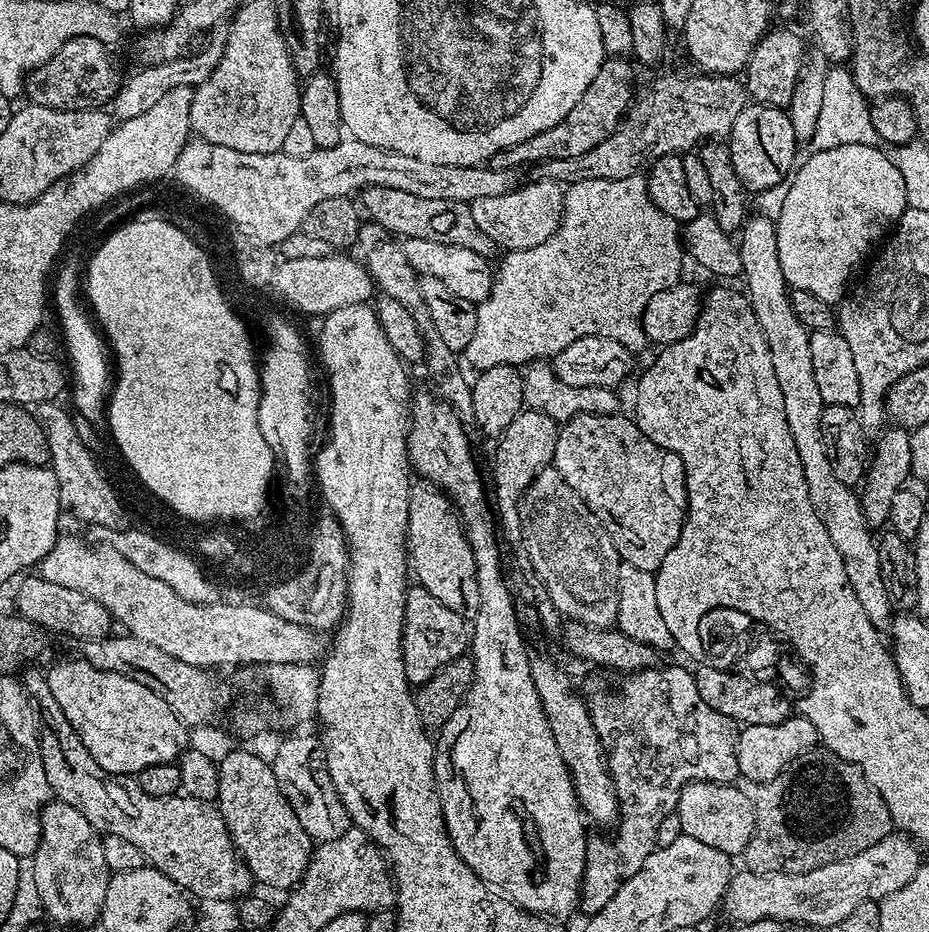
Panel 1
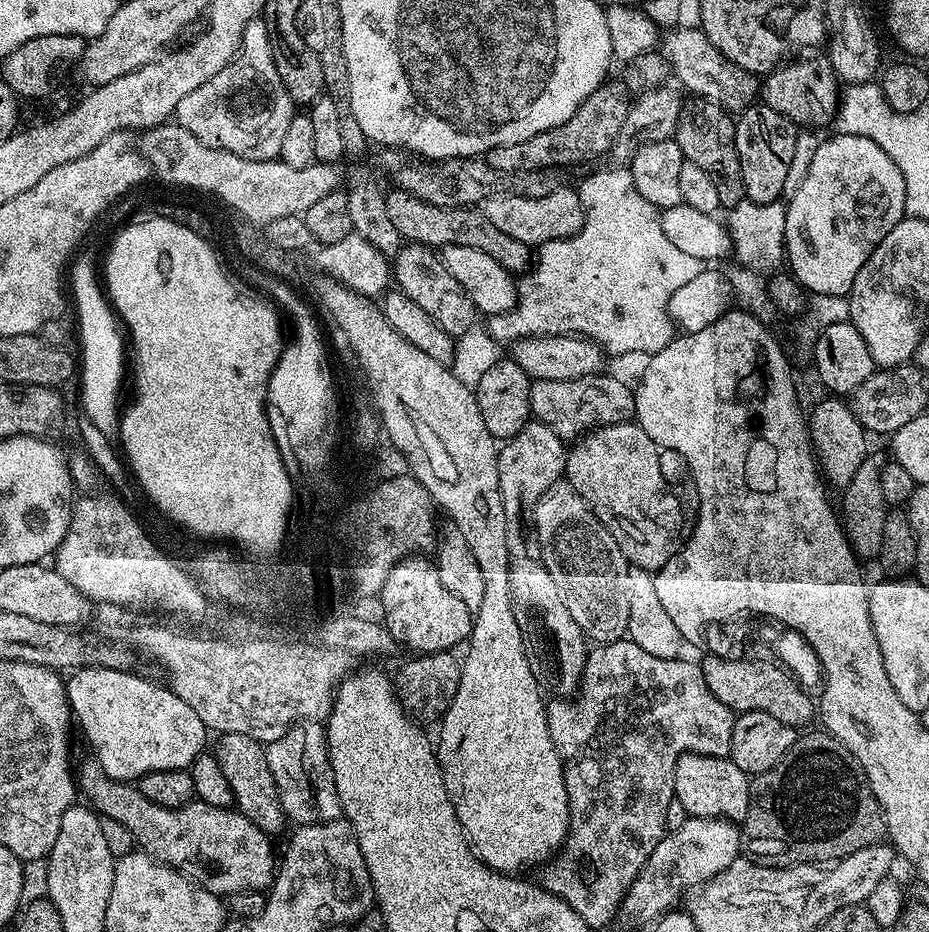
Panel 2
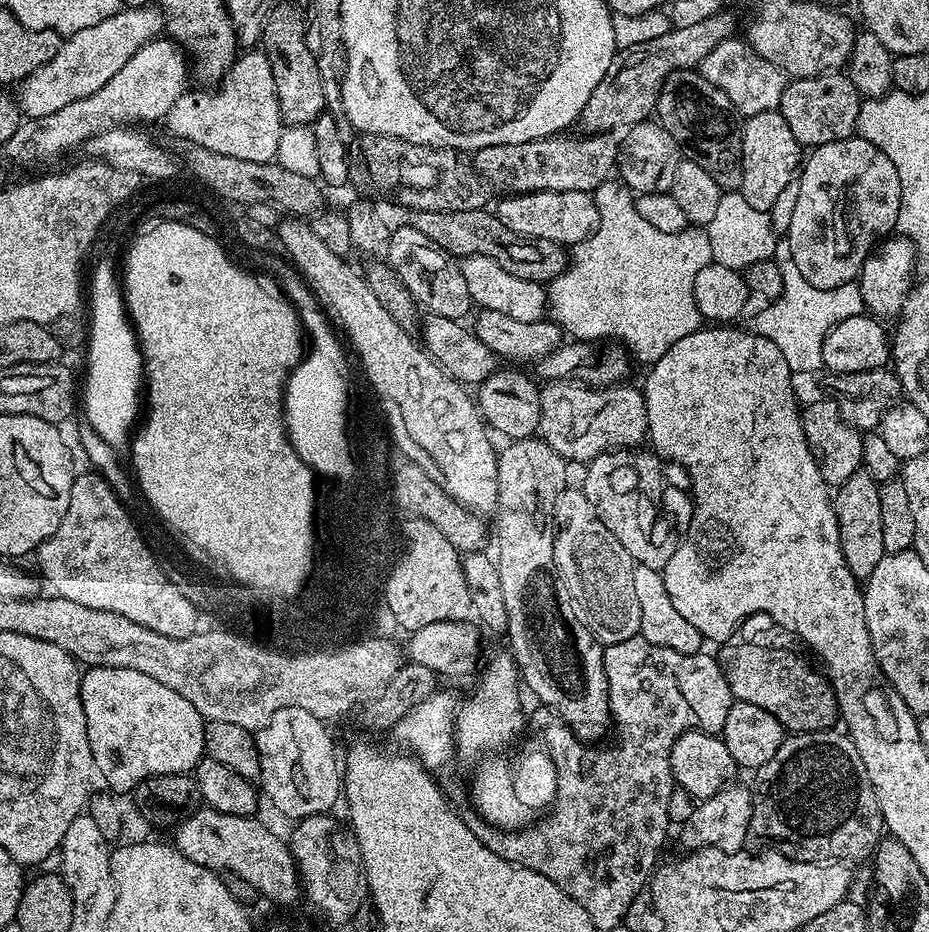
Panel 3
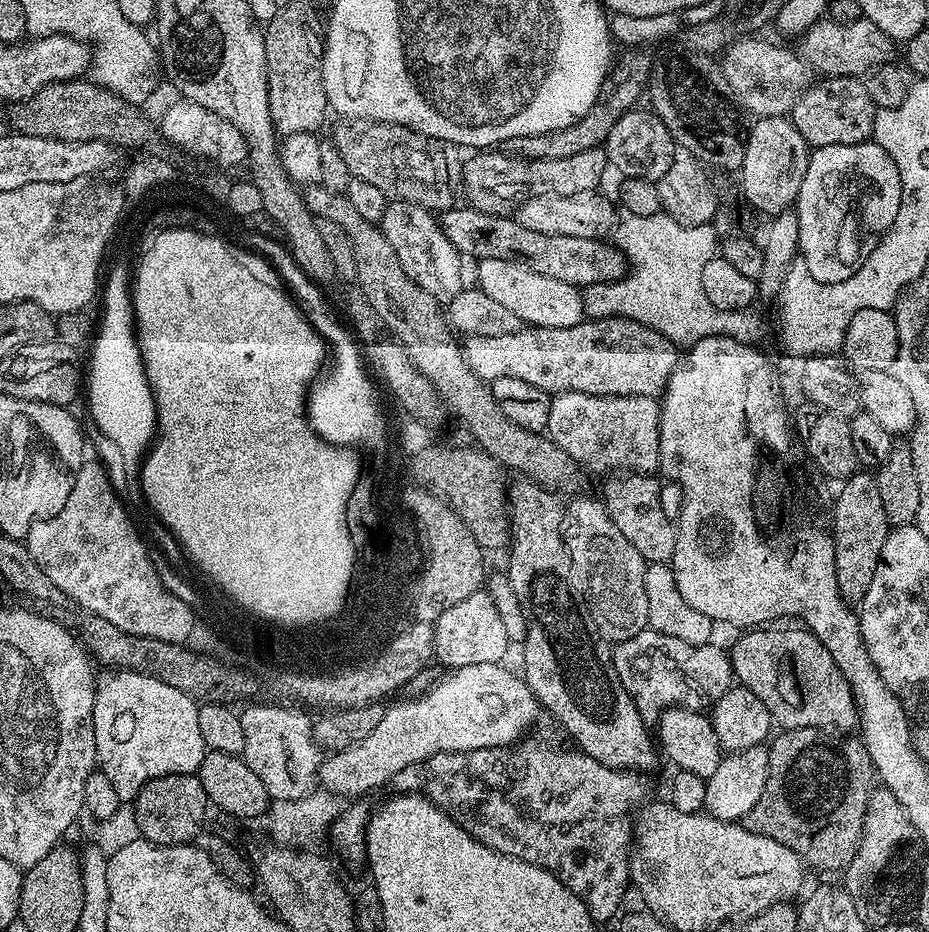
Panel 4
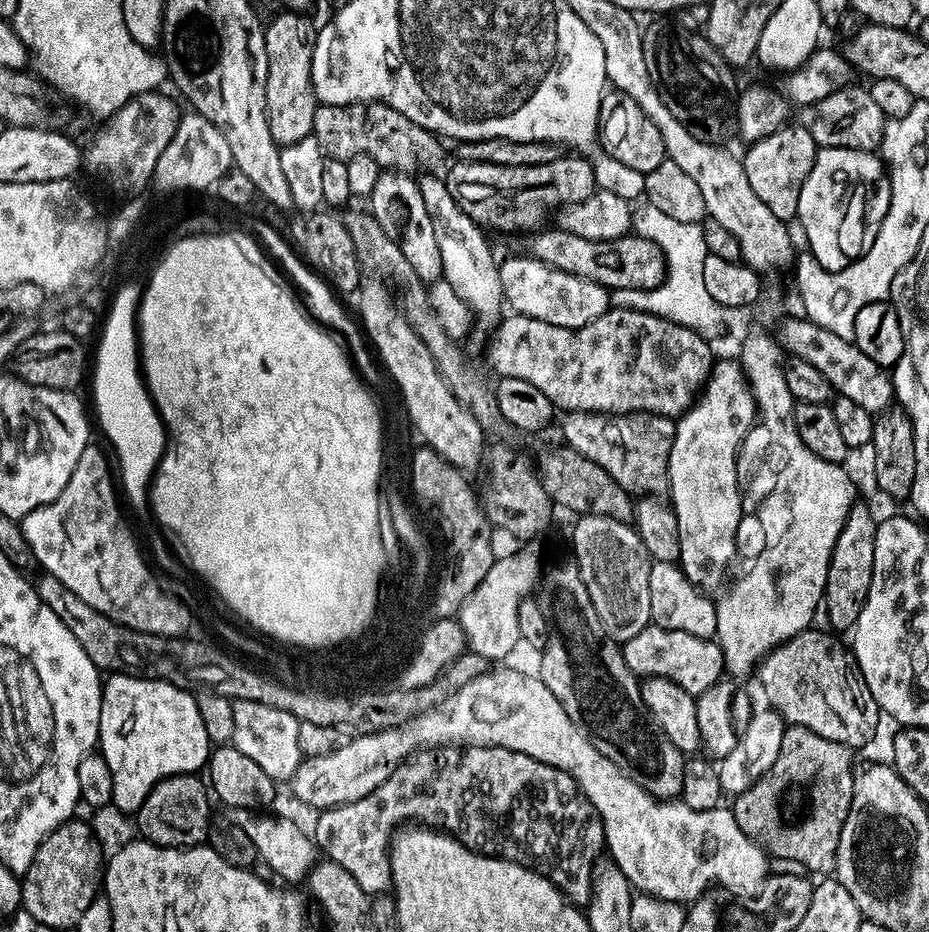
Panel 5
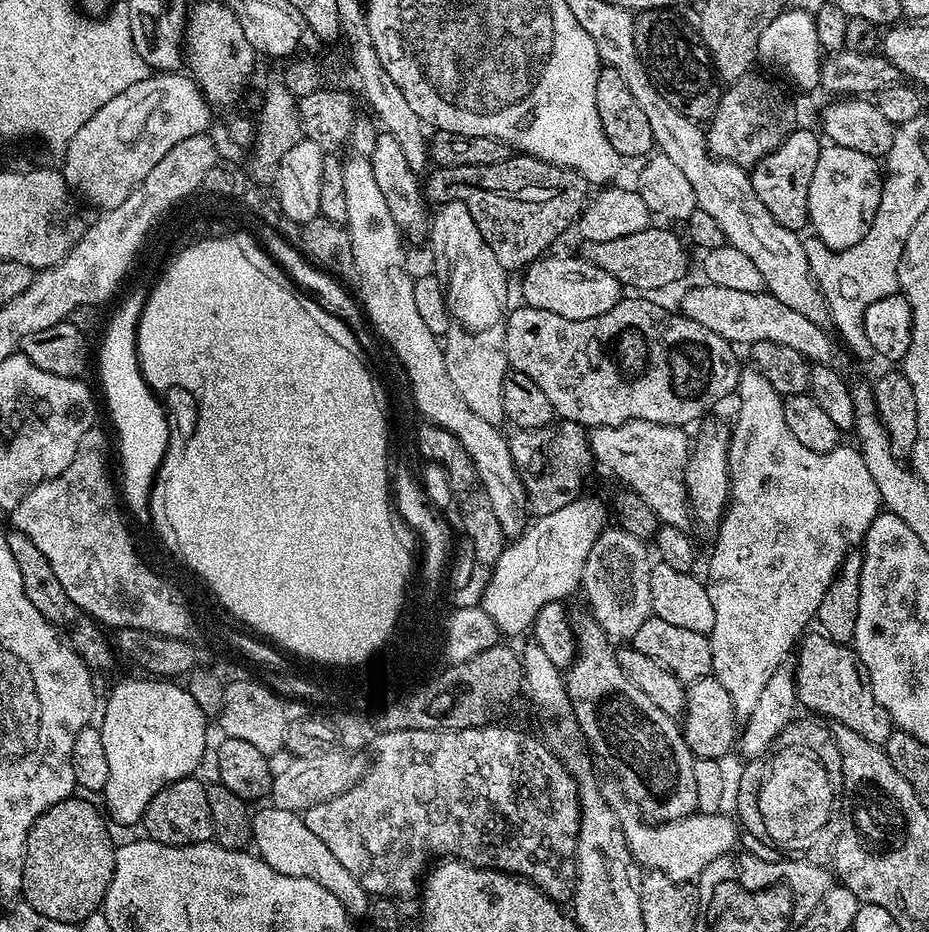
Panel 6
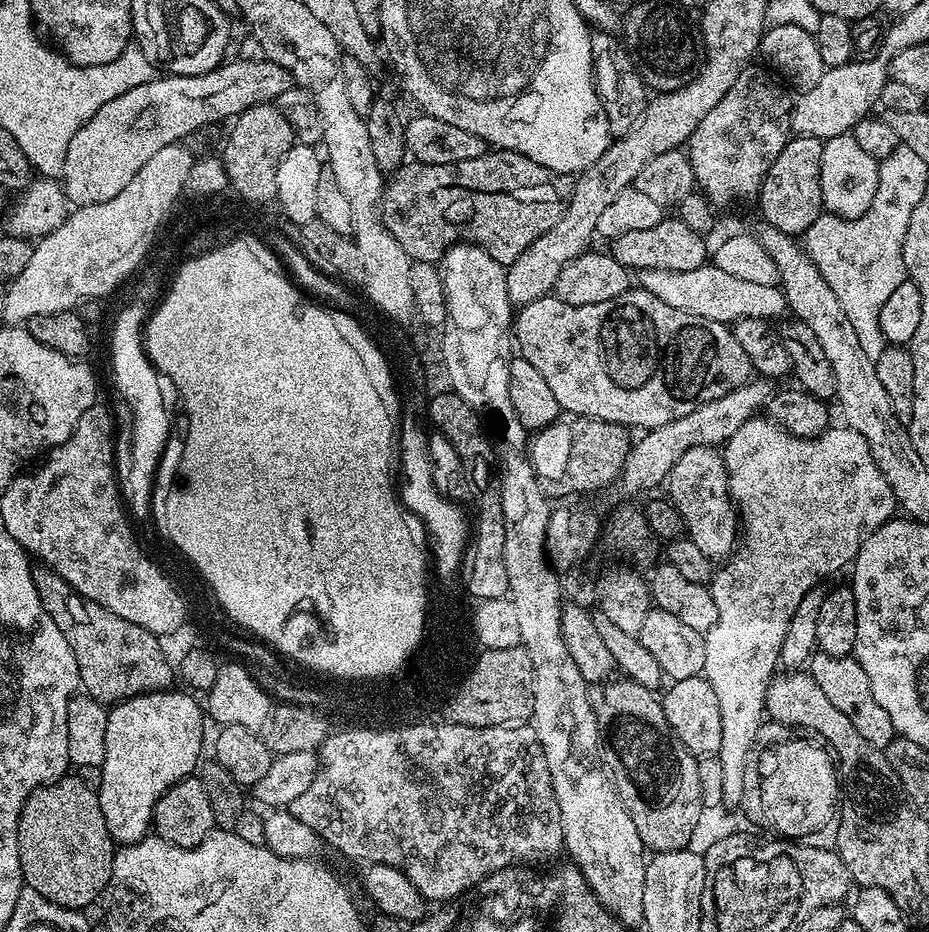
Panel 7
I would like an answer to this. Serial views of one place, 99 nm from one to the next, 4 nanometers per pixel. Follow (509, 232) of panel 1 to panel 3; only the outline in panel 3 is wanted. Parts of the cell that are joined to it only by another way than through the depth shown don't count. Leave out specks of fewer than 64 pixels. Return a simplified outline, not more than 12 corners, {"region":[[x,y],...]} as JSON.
{"region":[[578,190],[505,195],[506,230],[581,244],[600,225],[596,197]]}

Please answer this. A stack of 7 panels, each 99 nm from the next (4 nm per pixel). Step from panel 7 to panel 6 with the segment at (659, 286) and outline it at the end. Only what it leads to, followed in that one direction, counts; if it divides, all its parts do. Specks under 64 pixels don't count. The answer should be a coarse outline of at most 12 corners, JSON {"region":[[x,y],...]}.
{"region":[[701,283],[679,311],[733,346],[782,342],[813,365],[836,344],[767,290]]}

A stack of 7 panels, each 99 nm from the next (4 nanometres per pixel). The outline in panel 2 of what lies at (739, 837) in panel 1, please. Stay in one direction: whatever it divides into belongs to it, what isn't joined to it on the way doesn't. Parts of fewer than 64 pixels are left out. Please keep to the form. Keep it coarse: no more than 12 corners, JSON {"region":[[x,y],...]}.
{"region":[[731,758],[677,760],[689,817],[743,822],[750,777]]}

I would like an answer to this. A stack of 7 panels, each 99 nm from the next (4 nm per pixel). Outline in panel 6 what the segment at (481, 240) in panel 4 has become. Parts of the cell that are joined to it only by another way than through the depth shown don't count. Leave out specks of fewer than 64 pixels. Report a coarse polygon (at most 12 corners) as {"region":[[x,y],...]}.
{"region":[[671,227],[594,242],[584,259],[652,294],[688,272]]}

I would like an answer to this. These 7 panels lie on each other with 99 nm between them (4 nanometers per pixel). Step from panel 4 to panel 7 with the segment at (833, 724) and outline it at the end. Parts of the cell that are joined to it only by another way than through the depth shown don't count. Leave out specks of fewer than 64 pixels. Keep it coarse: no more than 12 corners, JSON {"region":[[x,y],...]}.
{"region":[[817,651],[810,674],[854,730],[884,750],[898,733],[855,655]]}

